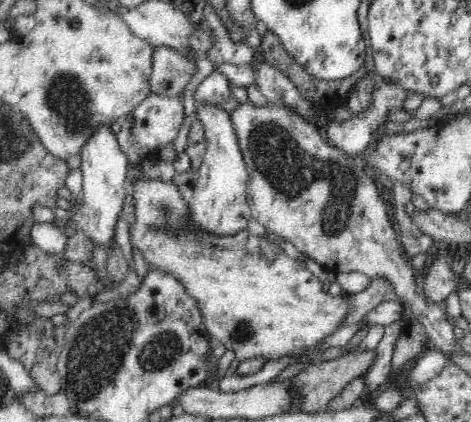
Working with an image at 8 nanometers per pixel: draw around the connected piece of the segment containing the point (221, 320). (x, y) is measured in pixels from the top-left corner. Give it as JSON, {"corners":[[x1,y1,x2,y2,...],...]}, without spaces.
{"corners":[[139,178,133,185,133,199,135,203,135,212,130,217,130,241,134,244,145,262,148,262,150,266,156,266,164,272,172,274,172,276,181,280,182,284,186,286,186,292,190,294,193,298,196,298,198,303,201,303,201,315,203,315,203,321,205,321,205,327,209,329,209,334,225,345,226,349,235,352,235,358,238,360,250,360,256,357,261,357,261,359,267,359,267,361,273,361,275,359,281,359,282,357,287,357,288,354,293,354,293,357,299,357,301,352,309,352,313,350,315,346,319,346,325,338,329,338,335,330,338,328,343,328,343,326,349,326,347,324,347,316,351,312,351,292,347,292,345,288,341,288,341,292,333,292,333,288,329,288,329,284,321,283,321,276,313,276,311,270,307,268,304,261,297,262,293,258,289,258,284,253,277,244,271,242,271,240,266,240,261,238,261,236,253,236,251,232,243,230,237,235,231,237,225,237,221,235,199,235,199,232,193,231,191,229,191,224,189,224,189,208,186,206,186,200,184,196,178,189,178,180,164,180,161,178]]}

